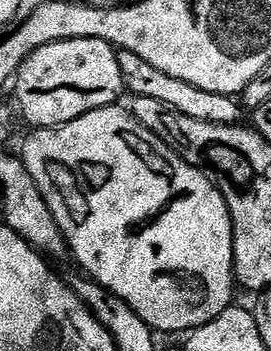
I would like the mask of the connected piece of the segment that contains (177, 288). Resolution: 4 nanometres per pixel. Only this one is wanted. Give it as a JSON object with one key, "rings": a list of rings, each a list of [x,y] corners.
{"rings":[[[121,104],[104,106],[87,112],[62,126],[37,128],[32,133],[33,135],[26,140],[25,147],[19,150],[19,157],[25,163],[27,172],[31,172],[35,184],[39,184],[42,194],[46,196],[58,194],[61,197],[61,202],[65,205],[70,220],[73,221],[70,226],[67,226],[67,244],[70,253],[75,254],[76,260],[83,268],[81,270],[89,278],[125,301],[154,332],[161,334],[162,332],[177,334],[180,330],[185,330],[184,332],[198,330],[203,324],[215,320],[215,316],[223,313],[228,306],[234,305],[233,221],[229,215],[225,197],[221,195],[220,185],[206,171],[183,161],[162,138],[155,136],[155,132],[151,132],[133,115],[132,109],[125,107],[124,110]]]}

